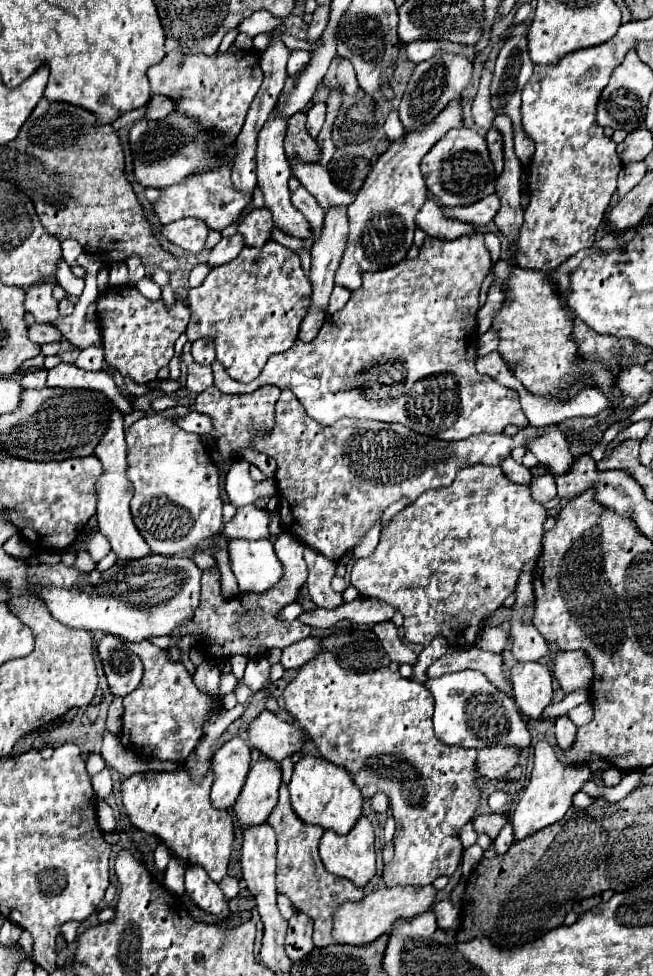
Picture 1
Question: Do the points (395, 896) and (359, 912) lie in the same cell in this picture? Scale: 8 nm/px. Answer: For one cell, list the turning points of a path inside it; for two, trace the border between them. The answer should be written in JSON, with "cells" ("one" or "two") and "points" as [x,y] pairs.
{"cells":"one","points":[[381,907]]}

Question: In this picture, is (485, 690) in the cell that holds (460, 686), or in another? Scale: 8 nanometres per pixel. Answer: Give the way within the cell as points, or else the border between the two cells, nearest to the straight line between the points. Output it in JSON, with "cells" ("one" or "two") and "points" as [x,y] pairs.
{"cells":"one","points":[[474,683]]}

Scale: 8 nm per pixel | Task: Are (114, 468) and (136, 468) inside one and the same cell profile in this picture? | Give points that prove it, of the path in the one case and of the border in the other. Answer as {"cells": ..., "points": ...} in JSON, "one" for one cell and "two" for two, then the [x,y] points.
{"cells":"two","points":[[124,430],[127,450],[126,474],[134,489],[134,495],[130,502],[131,515],[139,533],[141,533],[142,538],[150,547]]}

